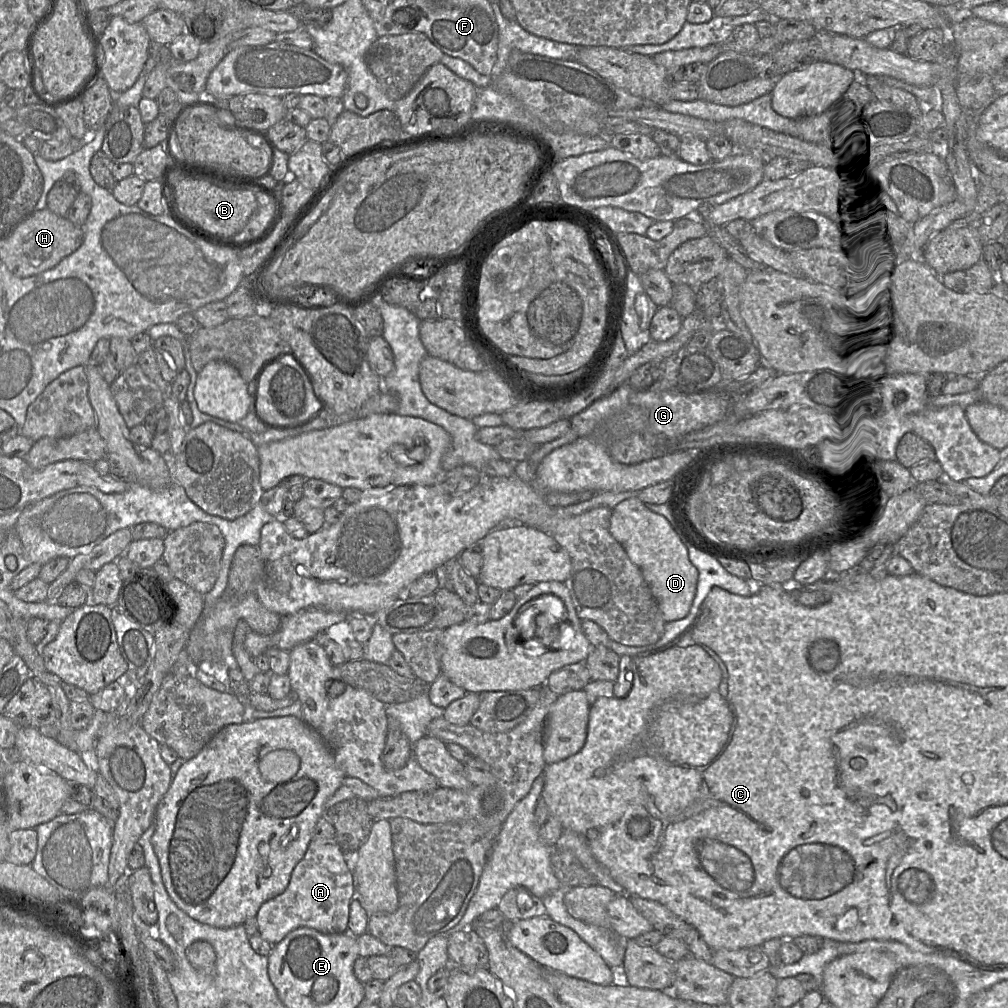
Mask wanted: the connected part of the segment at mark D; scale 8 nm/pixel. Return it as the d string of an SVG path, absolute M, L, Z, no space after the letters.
M632 497L612 509L610 533L640 569L663 619L668 622L686 617L696 595L699 573L689 559L686 545L669 521L651 511L637 497Z

